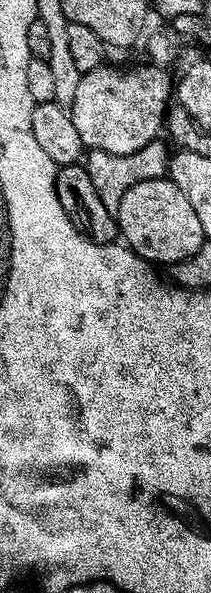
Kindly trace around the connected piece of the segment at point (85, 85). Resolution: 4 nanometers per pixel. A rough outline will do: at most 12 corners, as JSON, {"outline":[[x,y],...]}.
{"outline":[[163,65],[80,75],[70,113],[88,150],[157,141],[174,98]]}

